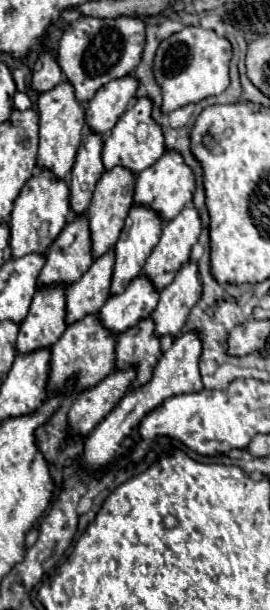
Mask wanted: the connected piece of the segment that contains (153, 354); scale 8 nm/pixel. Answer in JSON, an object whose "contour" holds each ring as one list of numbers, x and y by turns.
{"contour":[[152,317,140,319,134,327,118,335,116,367,120,369,120,365,132,365,132,361,136,361,136,385,144,385,150,381,160,357,160,337,156,335,156,323]]}

